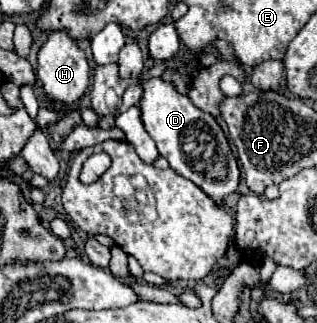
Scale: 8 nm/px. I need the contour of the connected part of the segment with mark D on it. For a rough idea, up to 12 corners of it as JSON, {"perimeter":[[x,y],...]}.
{"perimeter":[[161,76],[137,106],[159,154],[215,202],[239,186],[217,120]]}

